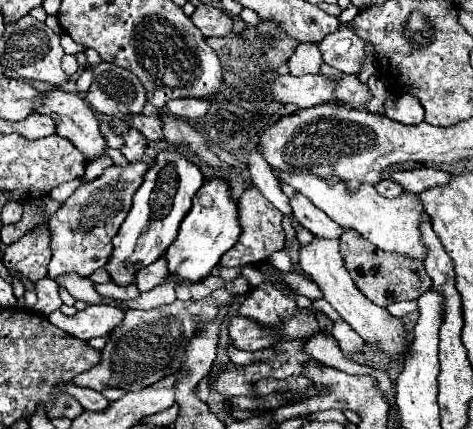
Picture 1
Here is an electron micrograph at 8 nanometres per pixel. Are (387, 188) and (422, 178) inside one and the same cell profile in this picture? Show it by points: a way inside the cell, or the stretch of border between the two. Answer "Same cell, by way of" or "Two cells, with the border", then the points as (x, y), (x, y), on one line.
Two cells, with the border (391, 177), (393, 181), (396, 181), (398, 182), (398, 184), (401, 184), (401, 189), (403, 190)

